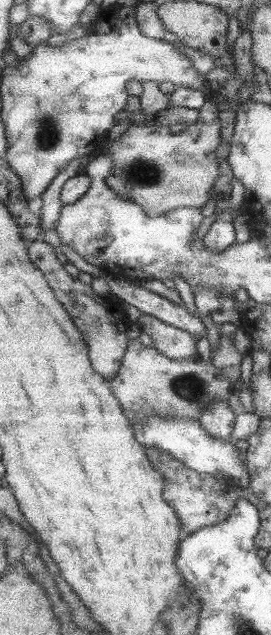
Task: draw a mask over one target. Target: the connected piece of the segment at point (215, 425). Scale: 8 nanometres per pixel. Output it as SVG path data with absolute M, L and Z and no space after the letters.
M227 401L213 402L211 406L200 415L200 422L206 431L214 438L232 440L234 424L237 413L231 409Z

